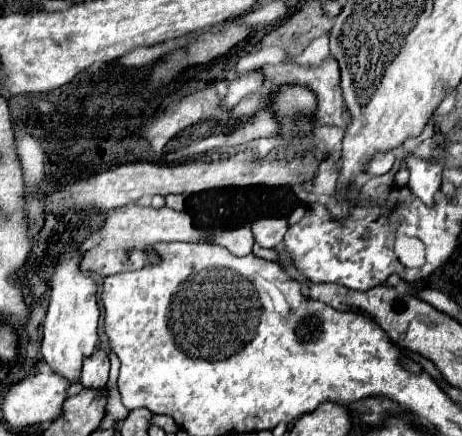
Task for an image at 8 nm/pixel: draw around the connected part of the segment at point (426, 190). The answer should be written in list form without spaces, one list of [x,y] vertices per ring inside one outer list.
[[[415,154],[405,156],[407,170],[411,172],[411,192],[425,200],[425,204],[431,204],[435,192],[441,186],[441,172],[443,168],[439,164],[425,162],[421,158],[415,158]]]

